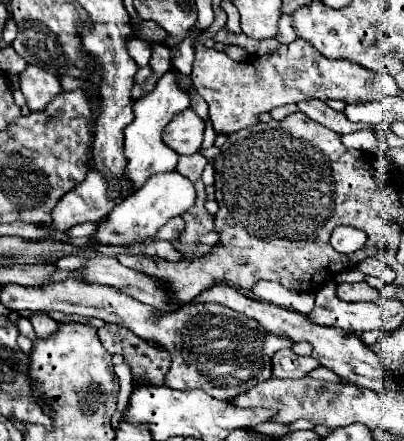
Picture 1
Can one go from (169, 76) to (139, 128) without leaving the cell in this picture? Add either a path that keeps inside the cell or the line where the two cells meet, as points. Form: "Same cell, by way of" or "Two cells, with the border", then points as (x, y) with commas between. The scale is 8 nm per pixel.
Same cell, by way of (159, 109)

